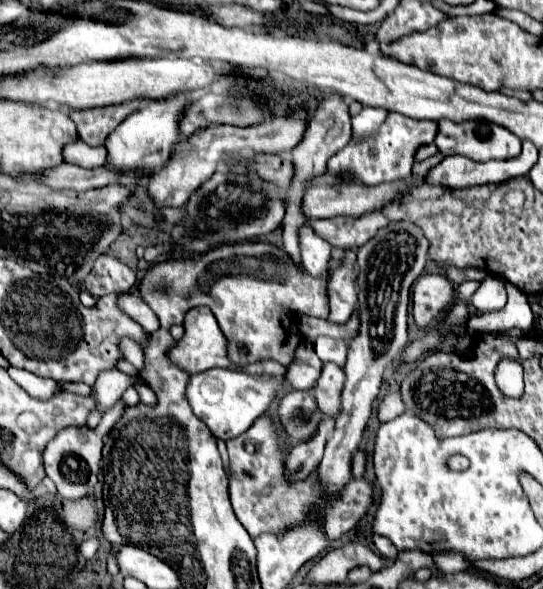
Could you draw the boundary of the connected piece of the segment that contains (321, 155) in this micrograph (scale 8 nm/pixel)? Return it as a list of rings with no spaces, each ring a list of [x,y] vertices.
[[[331,94],[319,102],[315,108],[313,118],[309,120],[309,126],[303,134],[303,142],[291,150],[291,162],[293,162],[293,178],[287,190],[287,214],[283,218],[283,248],[293,260],[295,266],[301,266],[301,254],[299,254],[299,230],[309,222],[307,216],[301,212],[301,200],[305,194],[305,188],[309,182],[321,174],[327,174],[327,160],[337,154],[347,142],[351,140],[351,116],[349,116],[349,106],[339,94]]]

